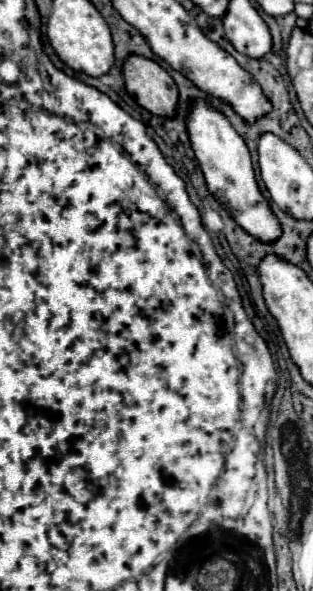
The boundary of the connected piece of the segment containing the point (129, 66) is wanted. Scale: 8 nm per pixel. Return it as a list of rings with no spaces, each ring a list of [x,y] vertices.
[[[130,56],[124,62],[124,80],[128,94],[148,112],[174,118],[178,104],[178,86],[172,76],[154,60]]]

